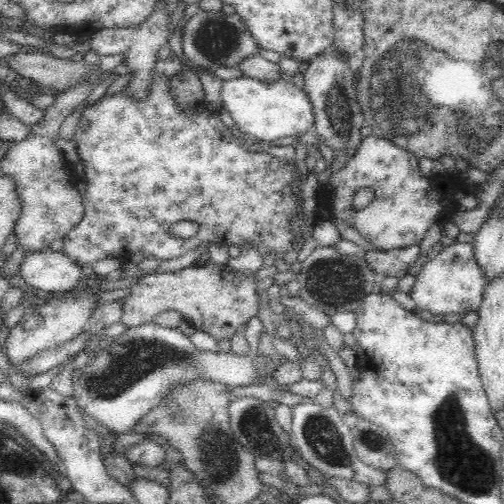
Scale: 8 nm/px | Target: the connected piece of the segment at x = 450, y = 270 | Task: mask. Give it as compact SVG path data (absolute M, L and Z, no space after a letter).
M456 241L444 247L436 256L422 266L408 295L420 311L438 315L466 314L481 306L485 290L485 279L476 262L473 243Z

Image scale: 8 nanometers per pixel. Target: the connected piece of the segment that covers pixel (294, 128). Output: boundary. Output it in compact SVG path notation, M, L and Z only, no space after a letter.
M246 76L232 78L222 82L221 99L223 107L235 120L238 133L253 141L268 143L284 137L300 138L315 124L313 106L305 89L285 80L265 82Z

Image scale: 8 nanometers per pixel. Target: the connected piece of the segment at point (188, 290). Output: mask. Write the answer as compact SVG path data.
M208 263L203 266L190 266L179 269L172 273L153 271L140 277L134 284L130 285L130 294L123 298L123 314L121 323L126 329L146 326L154 323L154 318L162 312L178 312L183 319L189 323L194 330L202 330L211 334L216 341L232 338L233 334L242 329L247 323L257 316L259 310L259 296L257 296L257 280L252 274L236 274L230 271L228 265Z

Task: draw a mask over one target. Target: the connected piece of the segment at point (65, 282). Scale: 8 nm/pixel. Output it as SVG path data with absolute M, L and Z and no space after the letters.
M44 249L26 254L17 274L36 291L44 293L69 292L79 288L85 281L80 267L62 251Z

